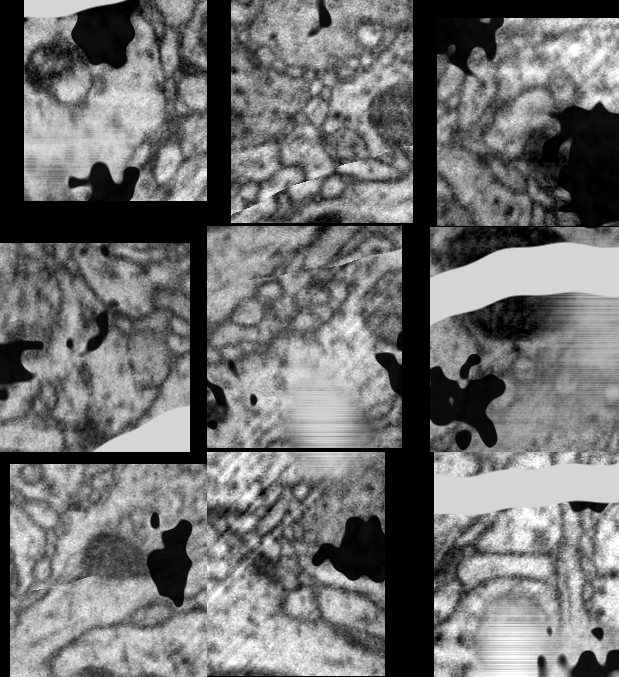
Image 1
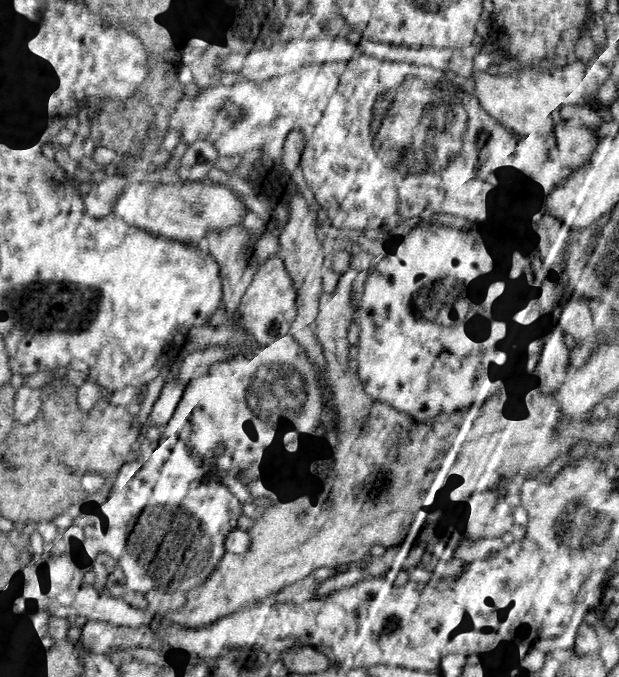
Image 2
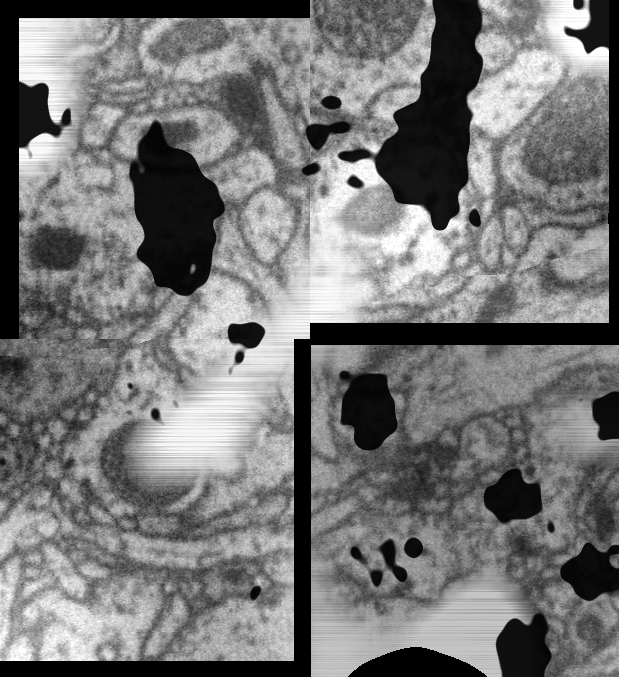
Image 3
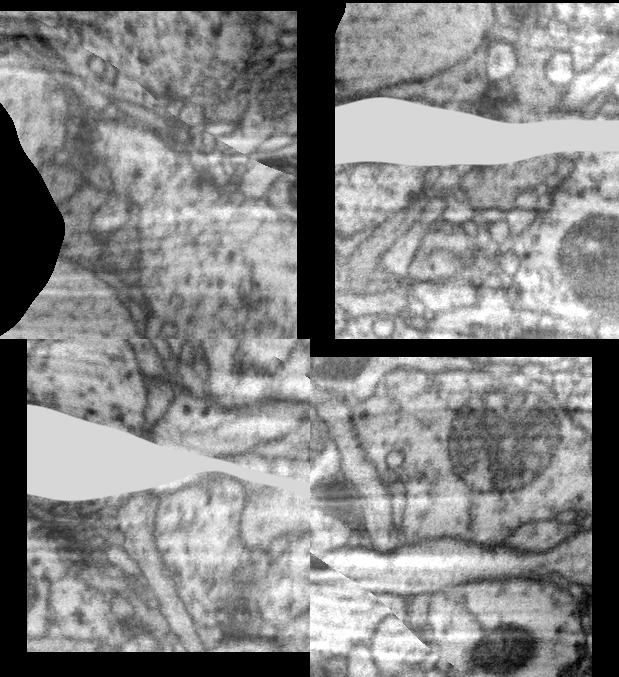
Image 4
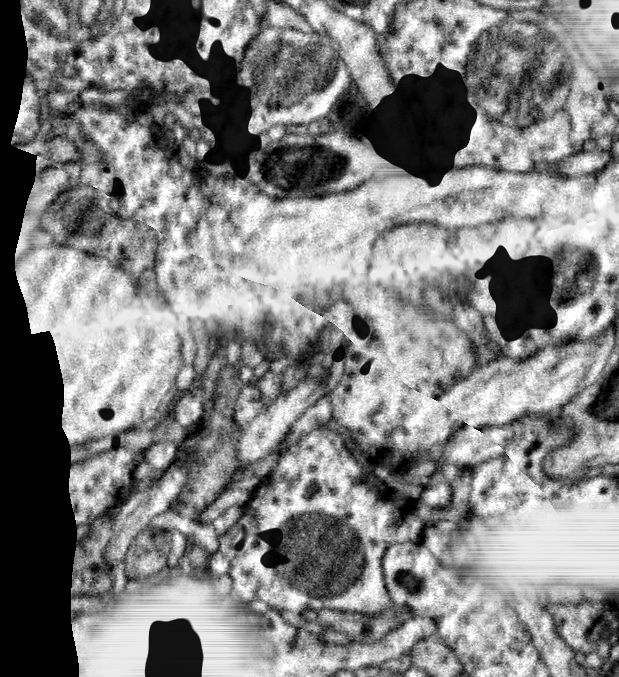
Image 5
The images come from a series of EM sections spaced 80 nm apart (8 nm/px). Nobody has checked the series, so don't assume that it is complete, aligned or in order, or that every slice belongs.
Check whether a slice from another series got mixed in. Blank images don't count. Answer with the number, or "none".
none

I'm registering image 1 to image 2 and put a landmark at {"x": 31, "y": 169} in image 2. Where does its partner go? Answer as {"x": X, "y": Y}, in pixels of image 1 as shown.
{"x": 244, "y": 564}

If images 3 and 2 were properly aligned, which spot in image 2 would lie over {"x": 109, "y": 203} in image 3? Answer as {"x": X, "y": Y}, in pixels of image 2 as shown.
{"x": 119, "y": 270}

